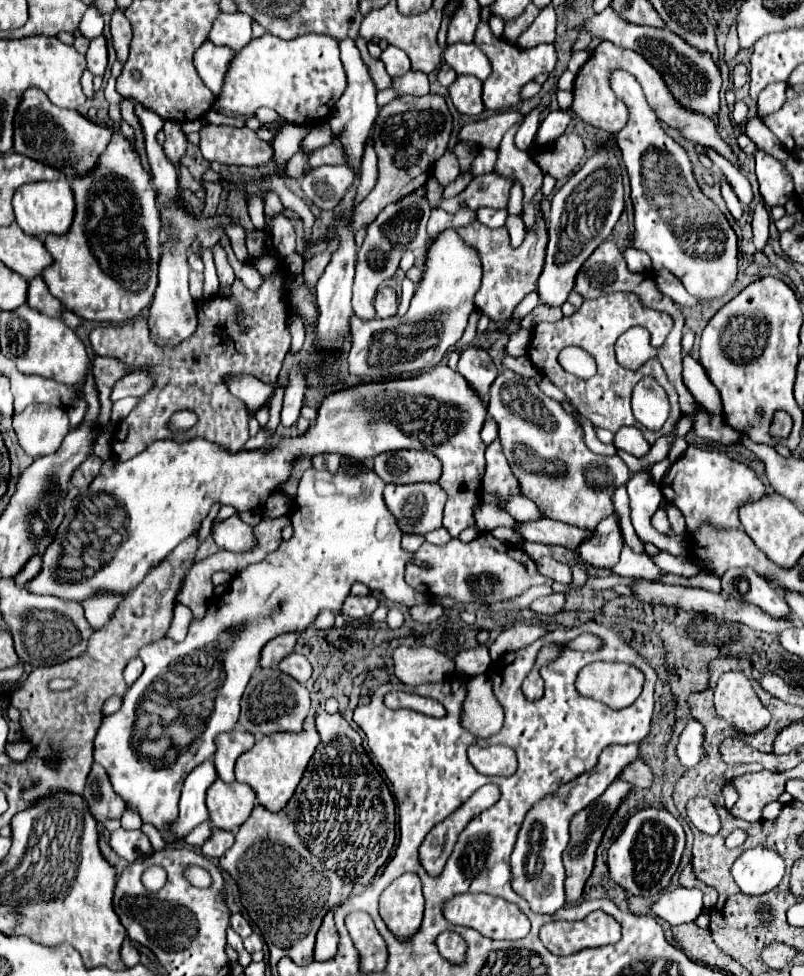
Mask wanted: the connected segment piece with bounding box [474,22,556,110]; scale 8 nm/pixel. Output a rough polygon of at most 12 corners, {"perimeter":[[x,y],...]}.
{"perimeter":[[488,22],[474,44],[492,62],[488,110],[516,106],[524,84],[552,72],[554,44],[528,50],[496,38]]}

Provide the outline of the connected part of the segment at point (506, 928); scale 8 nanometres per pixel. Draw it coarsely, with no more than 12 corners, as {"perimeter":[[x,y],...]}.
{"perimeter":[[484,893],[444,904],[452,924],[494,940],[524,938],[527,916]]}

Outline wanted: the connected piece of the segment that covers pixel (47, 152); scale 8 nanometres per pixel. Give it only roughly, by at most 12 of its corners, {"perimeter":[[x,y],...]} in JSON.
{"perimeter":[[28,88],[14,150],[68,180],[94,170],[112,130]]}

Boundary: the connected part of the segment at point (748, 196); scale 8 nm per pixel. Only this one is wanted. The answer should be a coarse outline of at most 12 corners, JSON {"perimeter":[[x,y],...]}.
{"perimeter":[[702,148],[740,200],[754,200],[748,178],[712,148]]}

